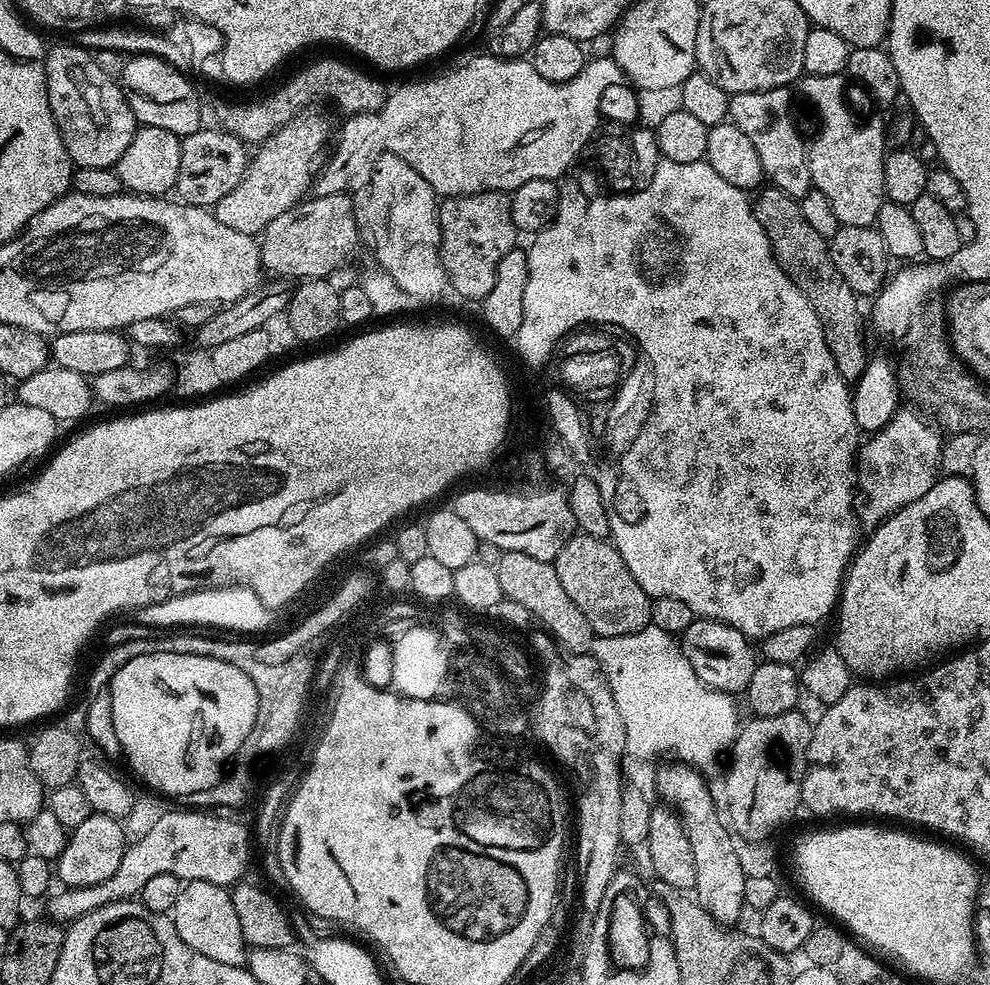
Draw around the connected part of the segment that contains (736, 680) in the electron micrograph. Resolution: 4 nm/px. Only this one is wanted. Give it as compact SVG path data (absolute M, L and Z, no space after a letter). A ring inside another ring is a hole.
M693 618L690 626L686 626L686 630L680 633L678 643L686 654L686 662L694 666L694 674L698 674L703 684L719 692L747 693L750 677L758 663L758 652L753 641L738 630L734 630L734 626L717 620Z

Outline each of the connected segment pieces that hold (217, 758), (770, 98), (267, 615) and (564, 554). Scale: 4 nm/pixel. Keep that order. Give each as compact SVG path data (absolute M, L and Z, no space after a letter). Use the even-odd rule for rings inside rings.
M197 652L192 654L142 654L140 657L130 659L119 669L113 671L110 677L112 677L112 686L110 685L107 691L112 699L114 731L118 734L118 742L123 748L123 759L128 759L129 766L156 792L165 792L168 796L186 798L195 792L210 790L225 775L224 763L237 755L246 736L254 730L254 722L258 714L258 691L246 673L243 673L238 666L231 665L230 662L220 661L218 658L202 657Z
M771 88L753 92L737 92L729 99L728 115L730 122L750 138L758 158L762 161L765 181L771 187L790 194L790 198L801 200L811 190L810 166L806 140L800 137L796 129L796 120L792 117L792 96L788 88Z
M224 585L220 588L200 588L198 591L187 592L184 595L172 596L171 598L167 599L166 602L152 603L150 606L140 607L138 609L135 609L132 614L132 618L135 623L148 625L153 630L170 630L173 628L182 628L182 627L195 628L194 626L210 626L212 628L222 628L224 630L232 630L236 632L234 634L242 634L238 632L260 632L269 626L272 620L272 616L274 616L273 611L271 609L268 609L267 606L265 606L265 604L262 602L262 600L258 598L258 596L254 594L252 590L246 587L242 587L240 585Z
M574 534L568 539L566 546L562 546L554 563L566 595L574 601L574 606L578 606L578 610L582 610L582 614L586 614L586 622L590 622L596 636L625 636L651 625L653 597L648 596L646 590L642 590L642 586L638 586L634 574L626 570L626 562L622 562L618 550L612 547L607 539Z

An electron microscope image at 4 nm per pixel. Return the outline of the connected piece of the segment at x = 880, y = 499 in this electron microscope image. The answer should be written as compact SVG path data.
M912 406L897 408L890 422L871 433L859 449L856 466L857 521L871 530L888 516L902 510L902 506L918 502L918 498L922 498L922 494L937 482L941 471L941 447L941 429L927 415Z

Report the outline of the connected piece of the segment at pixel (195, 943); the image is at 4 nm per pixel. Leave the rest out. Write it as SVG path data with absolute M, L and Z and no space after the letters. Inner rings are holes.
M205 880L187 881L181 887L178 902L174 902L170 915L174 930L178 930L178 938L182 938L190 950L198 950L198 954L206 954L206 958L214 958L214 962L226 962L226 966L245 963L246 945L242 938L242 926L238 926L232 894L225 885Z

